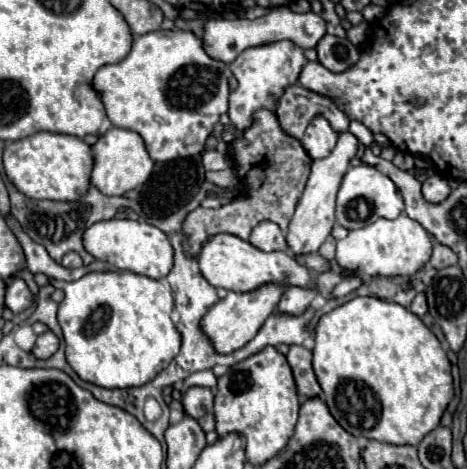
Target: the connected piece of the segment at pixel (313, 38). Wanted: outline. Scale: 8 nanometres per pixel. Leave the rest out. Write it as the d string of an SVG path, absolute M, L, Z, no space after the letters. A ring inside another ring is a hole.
M276 7L276 9L270 9L268 15L258 17L254 21L208 17L206 23L204 23L202 43L204 43L206 53L212 59L224 61L224 65L230 65L248 47L258 47L258 45L268 45L268 43L276 43L276 41L288 39L288 41L296 43L302 49L314 49L316 43L324 35L326 35L326 25L324 25L324 19L320 15L316 15L312 11L308 11L308 13L294 13L288 7Z

